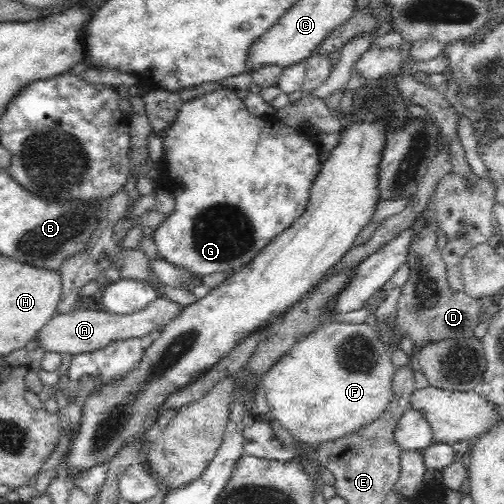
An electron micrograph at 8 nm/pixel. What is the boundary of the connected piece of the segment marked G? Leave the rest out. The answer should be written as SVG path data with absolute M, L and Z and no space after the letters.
M223 86L185 102L180 108L175 122L165 131L162 141L164 148L163 158L168 162L168 175L165 175L166 180L161 183L167 189L170 187L173 190L175 208L174 212L170 213L170 216L166 216L166 220L154 230L152 238L161 258L168 261L170 265L174 265L178 269L184 269L188 273L192 273L194 277L200 278L209 276L214 272L226 271L231 273L249 264L254 255L257 255L266 244L288 228L299 216L302 216L310 196L311 184L321 169L321 163L324 158L324 154L313 138L302 135L298 129L280 122L273 116L257 116L250 113L246 109L244 101L236 95L235 90L226 89Z

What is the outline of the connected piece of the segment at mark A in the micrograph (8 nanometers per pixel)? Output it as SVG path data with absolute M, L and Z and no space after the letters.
M165 297L156 298L146 308L128 315L116 315L89 309L76 309L57 315L48 321L34 338L46 352L58 354L70 353L72 356L86 352L101 351L111 343L129 339L146 339L153 337L170 321L177 318L183 306Z

